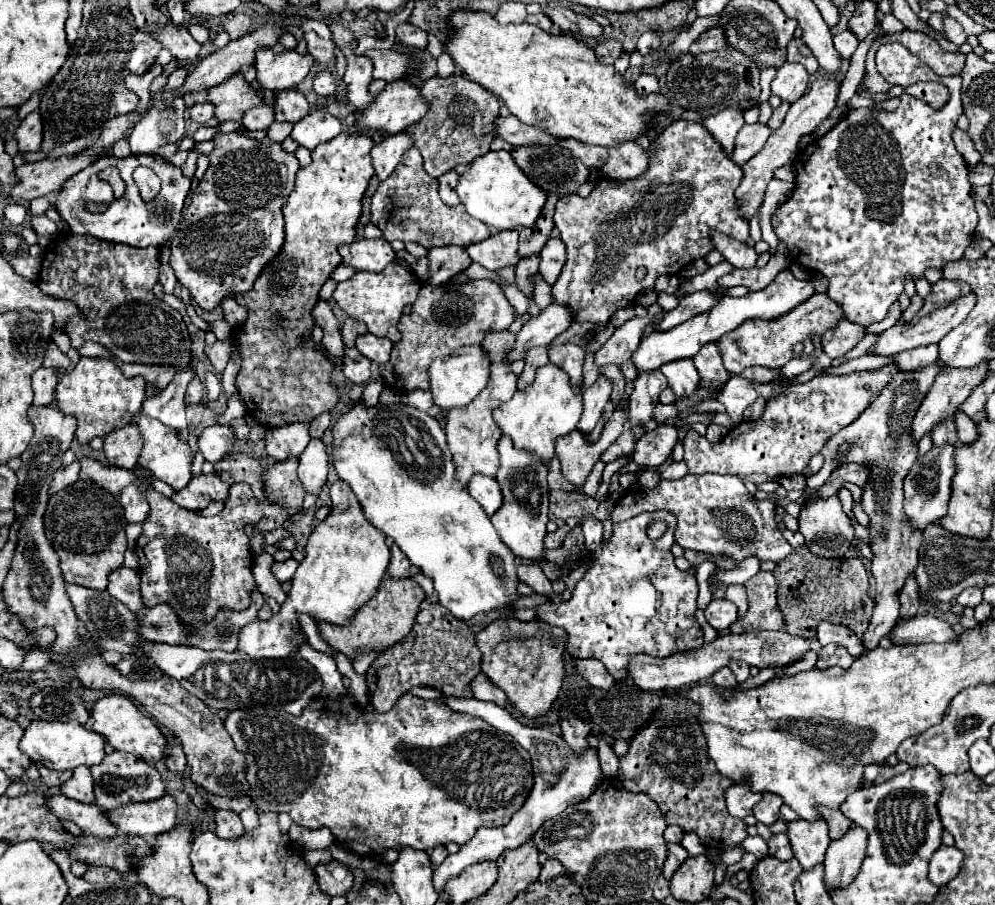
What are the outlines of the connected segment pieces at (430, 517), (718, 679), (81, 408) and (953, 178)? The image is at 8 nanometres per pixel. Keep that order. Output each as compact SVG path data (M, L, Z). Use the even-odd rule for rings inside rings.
M360 399L348 413L340 415L332 433L332 463L338 477L352 487L362 505L364 517L384 531L406 553L412 565L432 577L440 605L444 605L454 617L468 621L478 613L504 607L520 597L516 593L516 557L504 547L504 541L496 535L490 517L480 503L472 499L466 487L454 477L456 467L446 445L444 427L430 413L404 403L378 403L366 407Z
M724 667L724 669L718 671L718 673L714 673L714 675L712 675L712 681L714 681L718 687L724 687L724 689L730 689L730 687L736 687L736 685L738 685L734 673L732 673L728 667Z
M80 357L78 365L60 379L56 387L56 405L60 405L62 413L76 417L76 439L80 443L90 443L94 437L106 437L132 421L142 407L144 385L144 377L124 377L122 369L110 359Z
M952 75L952 77L942 77L942 83L950 87L950 103L944 105L940 111L934 111L932 107L928 107L924 101L910 97L910 95L900 95L900 105L894 111L876 111L876 109L852 109L848 111L848 115L832 129L828 131L824 137L820 137L818 141L810 143L804 151L800 151L796 155L796 159L802 159L794 163L796 167L796 189L790 195L790 199L786 203L782 203L778 207L778 211L772 217L772 227L778 235L778 239L782 239L788 247L788 253L792 255L792 259L800 265L804 265L806 269L818 271L820 275L824 275L830 281L828 287L828 295L842 305L846 319L858 323L858 325L872 325L876 321L882 321L888 313L888 307L898 299L898 295L904 291L904 277L908 273L912 273L916 279L924 275L924 271L928 267L944 267L950 261L956 261L964 255L966 247L972 243L972 237L976 233L976 225L978 225L978 215L974 209L974 199L970 197L972 185L968 181L968 165L962 159L962 155L954 149L954 141L952 141L952 133L956 129L956 121L962 115L962 101L960 101L960 75Z

